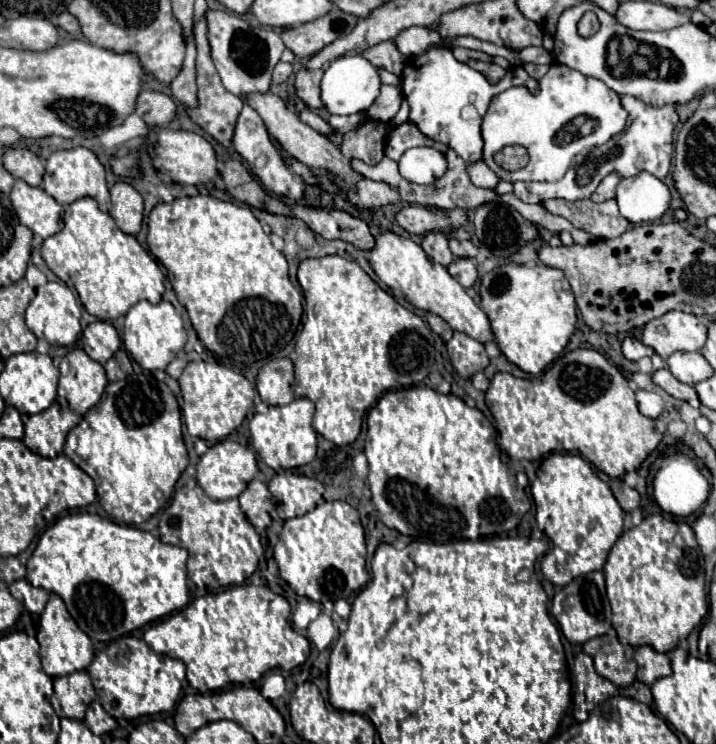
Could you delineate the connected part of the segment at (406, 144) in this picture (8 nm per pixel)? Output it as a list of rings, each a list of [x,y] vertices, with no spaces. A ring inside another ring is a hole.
[[[406,122],[398,128],[394,128],[394,132],[390,132],[388,140],[386,140],[386,156],[392,160],[400,160],[400,156],[414,146],[432,146],[434,142],[428,140],[412,122]]]

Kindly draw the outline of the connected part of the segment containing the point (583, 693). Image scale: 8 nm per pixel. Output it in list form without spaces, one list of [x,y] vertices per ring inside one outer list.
[[[579,653],[571,672],[574,685],[574,718],[577,722],[588,719],[589,713],[599,703],[611,698],[618,688],[597,674],[591,656]]]

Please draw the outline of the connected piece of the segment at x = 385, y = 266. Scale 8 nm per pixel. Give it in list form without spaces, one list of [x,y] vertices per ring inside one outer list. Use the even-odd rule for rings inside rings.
[[[384,232],[384,234],[376,236],[376,246],[370,250],[370,264],[372,264],[374,272],[378,274],[378,278],[390,290],[398,296],[404,296],[412,306],[416,306],[424,312],[438,314],[440,318],[444,318],[448,322],[448,326],[452,330],[464,332],[482,344],[494,342],[494,334],[490,330],[488,316],[466,294],[466,290],[448,274],[448,270],[444,266],[436,264],[434,260],[430,260],[430,256],[426,256],[422,246],[416,244],[414,240],[396,236],[392,232]]]

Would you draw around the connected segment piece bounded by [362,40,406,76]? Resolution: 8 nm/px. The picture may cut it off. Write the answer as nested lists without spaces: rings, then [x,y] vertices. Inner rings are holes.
[[[392,40],[380,42],[380,44],[372,46],[372,48],[368,48],[362,56],[364,56],[372,66],[384,68],[384,70],[388,70],[388,72],[392,72],[392,74],[396,74],[396,76],[402,74],[402,68],[404,68],[404,64],[406,64],[406,56],[402,56],[402,54],[396,50],[396,46],[394,46]]]

